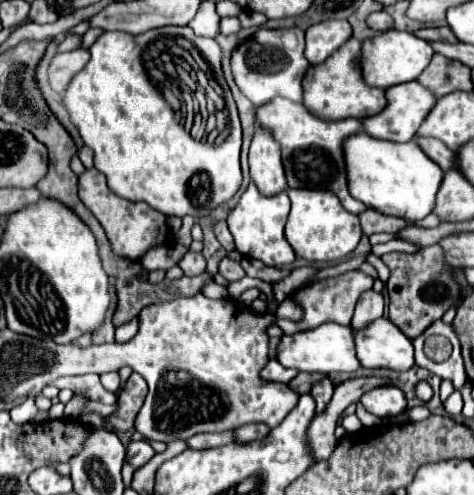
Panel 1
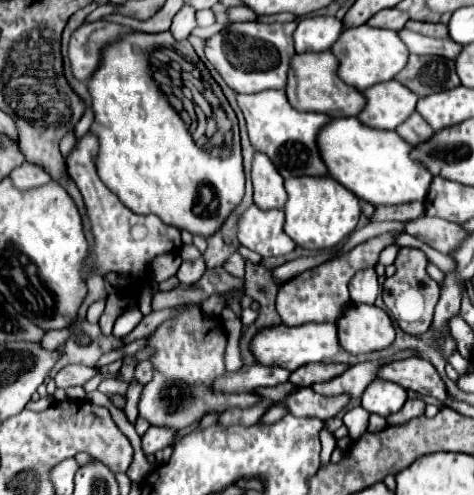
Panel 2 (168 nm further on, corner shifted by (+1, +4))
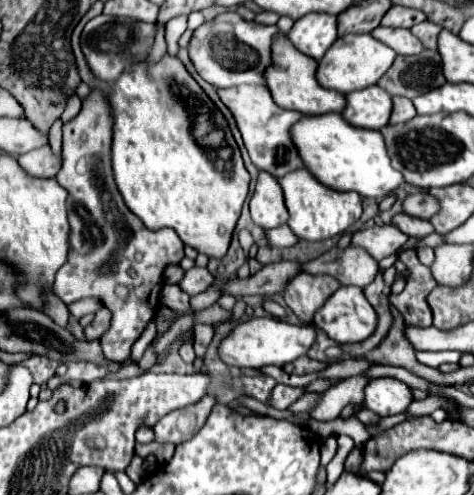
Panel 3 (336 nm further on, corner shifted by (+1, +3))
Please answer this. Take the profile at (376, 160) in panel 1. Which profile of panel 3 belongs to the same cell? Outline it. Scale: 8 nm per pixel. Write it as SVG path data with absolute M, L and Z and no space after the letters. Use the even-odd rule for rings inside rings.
M327 113L317 117L307 117L303 123L295 123L295 143L299 143L299 155L303 155L303 163L307 169L319 179L323 185L339 191L357 191L361 197L387 197L405 185L405 177L391 167L391 159L387 153L387 145L381 131L359 129L349 125L339 113Z

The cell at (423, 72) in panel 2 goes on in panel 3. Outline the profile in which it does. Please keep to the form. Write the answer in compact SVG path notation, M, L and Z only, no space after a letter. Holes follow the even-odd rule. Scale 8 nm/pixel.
M423 51L419 55L399 55L391 65L391 71L379 79L379 87L391 95L415 99L435 87L447 83L441 69L441 55L437 51Z

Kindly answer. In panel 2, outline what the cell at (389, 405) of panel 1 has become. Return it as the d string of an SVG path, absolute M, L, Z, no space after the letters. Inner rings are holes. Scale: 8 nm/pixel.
M379 378L367 386L361 400L363 400L363 408L367 412L387 418L389 414L395 414L403 408L403 404L407 400L407 390L399 384Z

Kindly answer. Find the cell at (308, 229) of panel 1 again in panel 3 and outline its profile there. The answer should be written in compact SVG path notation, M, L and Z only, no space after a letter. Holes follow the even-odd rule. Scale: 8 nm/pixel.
M293 171L279 179L285 195L285 205L289 211L287 225L291 231L305 241L323 241L345 233L361 217L361 197L355 191L335 191L319 183L309 171Z

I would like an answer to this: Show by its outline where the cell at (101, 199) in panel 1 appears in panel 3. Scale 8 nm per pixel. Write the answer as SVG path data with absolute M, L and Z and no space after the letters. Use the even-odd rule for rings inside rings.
M91 91L91 95L83 101L79 115L71 123L63 125L63 167L57 173L57 181L69 191L67 213L71 225L71 251L67 263L55 275L55 295L67 305L83 297L97 297L105 307L109 307L113 313L111 327L99 343L109 361L123 363L129 359L131 345L139 339L147 321L155 315L163 287L163 269L183 259L183 241L173 229L147 229L143 221L137 219L123 203L111 173L111 115L107 115L107 101L99 91ZM119 289L125 289L125 295L121 295Z

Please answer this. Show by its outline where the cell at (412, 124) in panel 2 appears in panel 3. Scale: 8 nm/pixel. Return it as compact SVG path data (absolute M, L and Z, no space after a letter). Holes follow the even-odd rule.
M395 97L395 107L393 107L393 113L391 113L391 121L389 123L407 123L411 121L413 117L417 115L413 103L409 99L403 99L403 97Z

